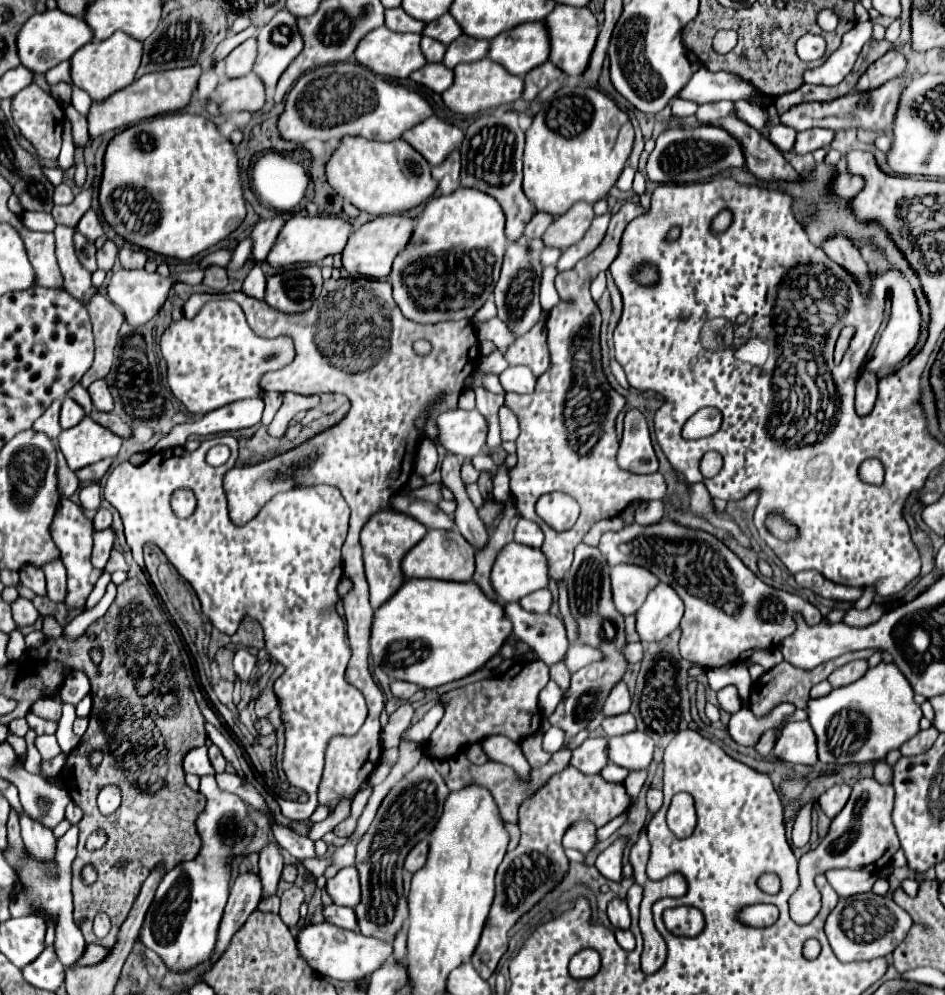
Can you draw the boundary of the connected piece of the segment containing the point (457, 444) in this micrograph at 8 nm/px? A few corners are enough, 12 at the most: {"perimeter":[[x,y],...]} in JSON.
{"perimeter":[[478,410],[438,416],[438,442],[460,458],[486,446]]}

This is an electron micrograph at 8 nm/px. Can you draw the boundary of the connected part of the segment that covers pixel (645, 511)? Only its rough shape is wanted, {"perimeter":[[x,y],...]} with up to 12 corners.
{"perimeter":[[642,502],[634,522],[654,526],[662,520],[664,504]]}

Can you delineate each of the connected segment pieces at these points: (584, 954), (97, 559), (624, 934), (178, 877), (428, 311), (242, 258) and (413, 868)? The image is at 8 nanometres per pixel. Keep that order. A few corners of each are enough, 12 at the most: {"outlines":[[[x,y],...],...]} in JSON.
{"outlines":[[[584,948],[570,960],[574,978],[590,978],[600,970],[600,954]],[[114,530],[94,532],[92,566],[104,568],[114,544]],[[614,930],[618,944],[624,950],[634,950],[630,930]],[[200,778],[202,850],[166,872],[140,930],[178,974],[210,960],[228,862],[254,822]],[[430,198],[388,278],[420,324],[472,318],[498,282],[504,210]],[[244,238],[232,256],[228,268],[240,268],[252,252],[252,244]],[[428,840],[410,850],[404,866],[414,874],[428,860]]]}

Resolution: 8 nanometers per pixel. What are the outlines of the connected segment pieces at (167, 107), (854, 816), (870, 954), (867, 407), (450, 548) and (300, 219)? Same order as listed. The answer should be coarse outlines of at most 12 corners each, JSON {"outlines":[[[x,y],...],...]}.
{"outlines":[[[200,64],[144,74],[94,102],[90,138],[186,108]],[[858,780],[828,836],[800,858],[800,888],[830,868],[888,864],[894,788]],[[890,896],[840,898],[824,932],[840,962],[888,956],[912,928]],[[862,372],[856,382],[856,414],[876,404],[878,376]],[[452,530],[428,534],[402,560],[408,578],[466,582],[474,548]],[[294,214],[268,256],[276,268],[340,254],[352,224]]]}

